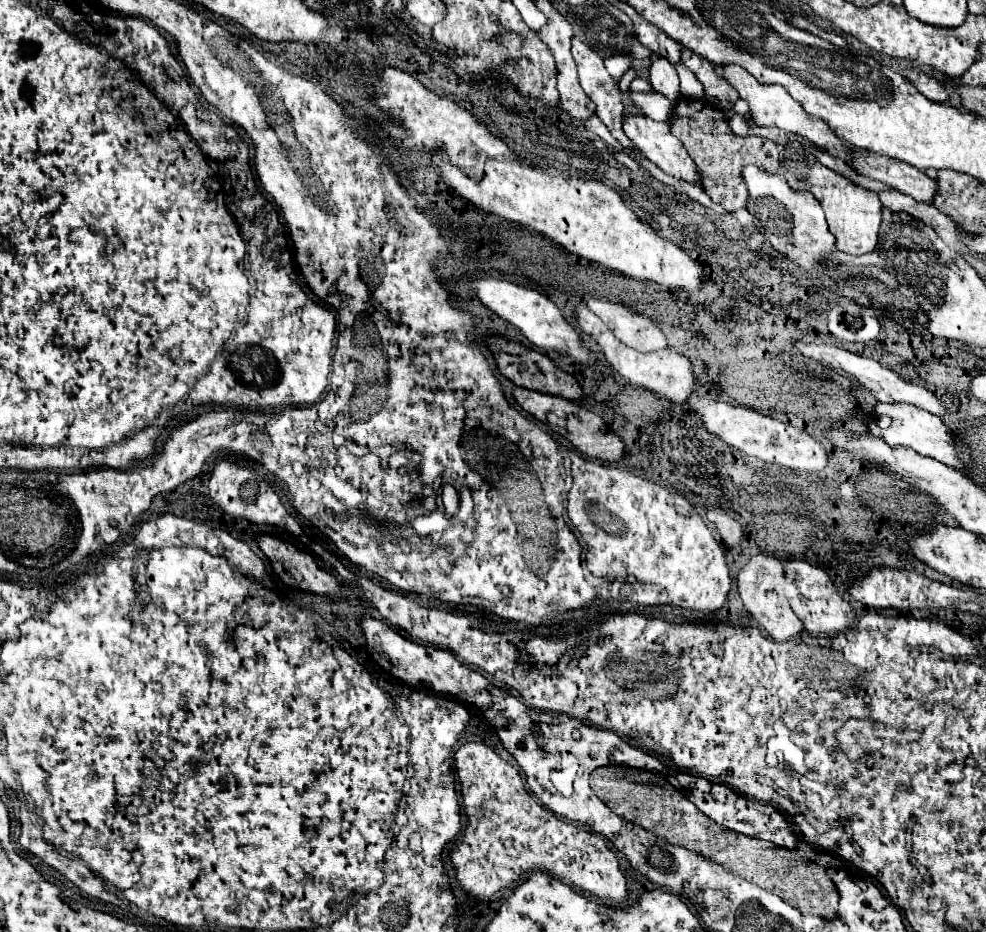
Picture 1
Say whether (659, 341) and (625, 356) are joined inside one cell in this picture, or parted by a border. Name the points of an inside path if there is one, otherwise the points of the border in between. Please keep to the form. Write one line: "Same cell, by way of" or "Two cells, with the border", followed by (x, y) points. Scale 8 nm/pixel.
Two cells, with the border (587, 305), (610, 328), (614, 336), (624, 342), (626, 346), (631, 346), (645, 353), (669, 349)

